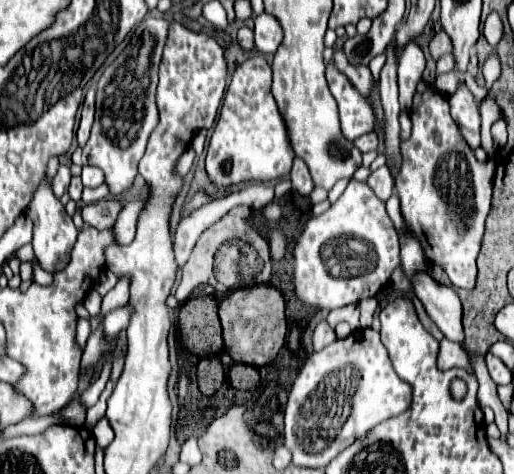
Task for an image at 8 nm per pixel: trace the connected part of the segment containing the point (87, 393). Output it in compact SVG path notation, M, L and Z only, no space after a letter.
M108 358L106 364L102 366L100 376L98 376L84 392L80 392L80 402L82 402L82 406L90 408L90 406L94 406L94 404L98 402L98 398L100 398L104 386L106 386L106 382L108 382L108 378L110 378L110 370L112 370L112 360Z

